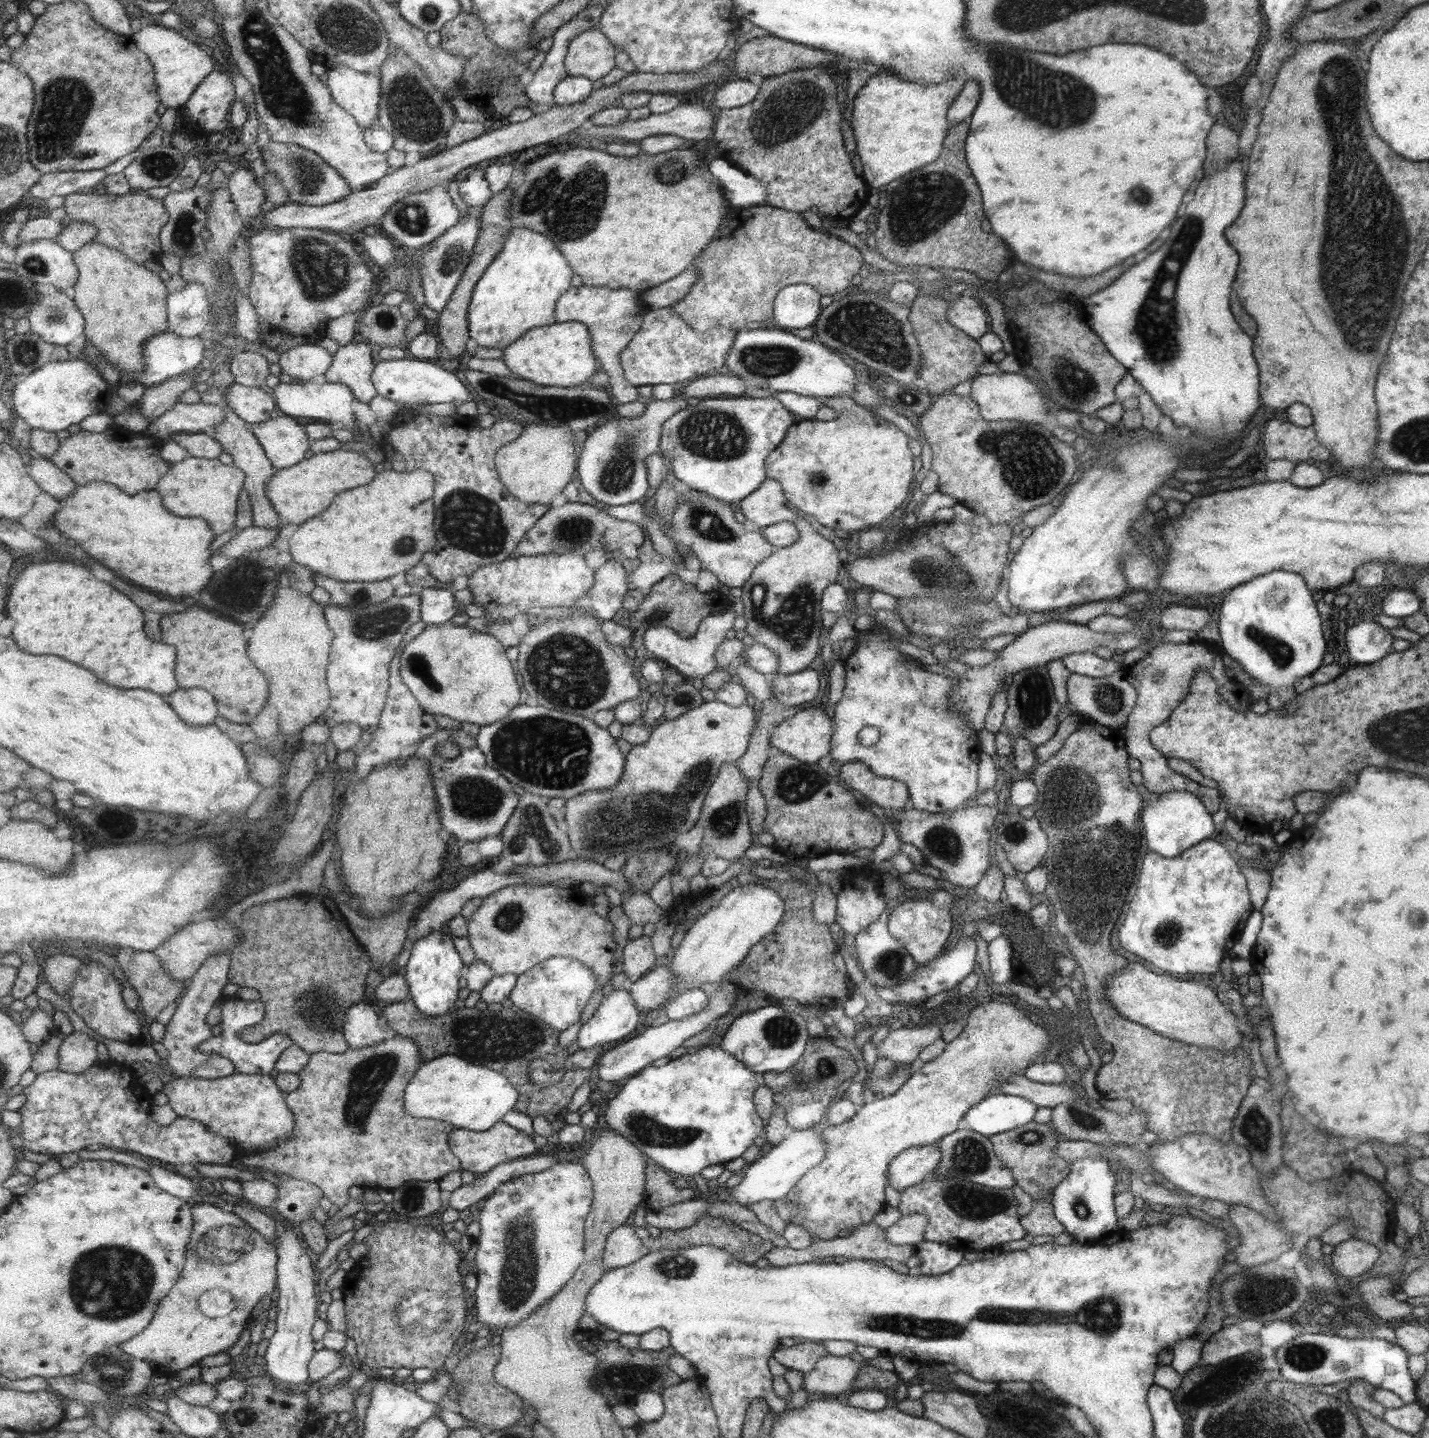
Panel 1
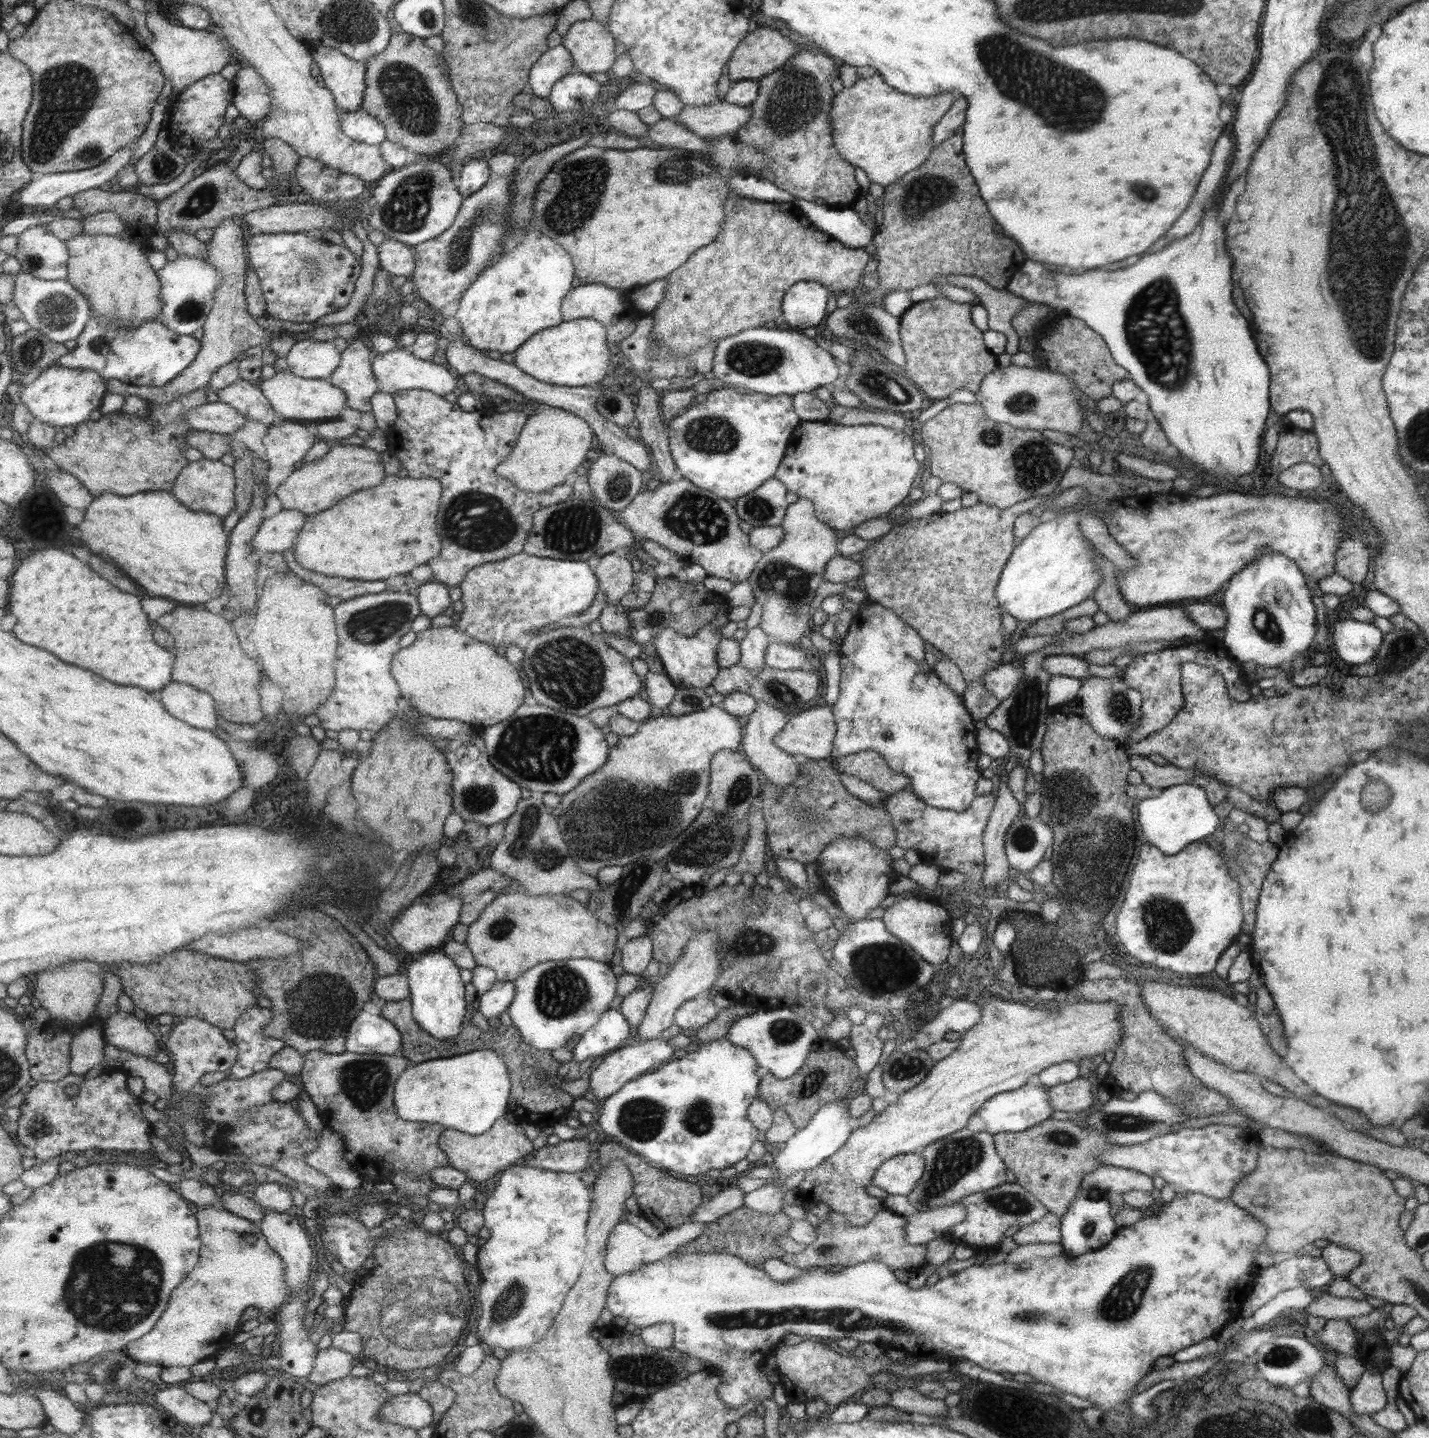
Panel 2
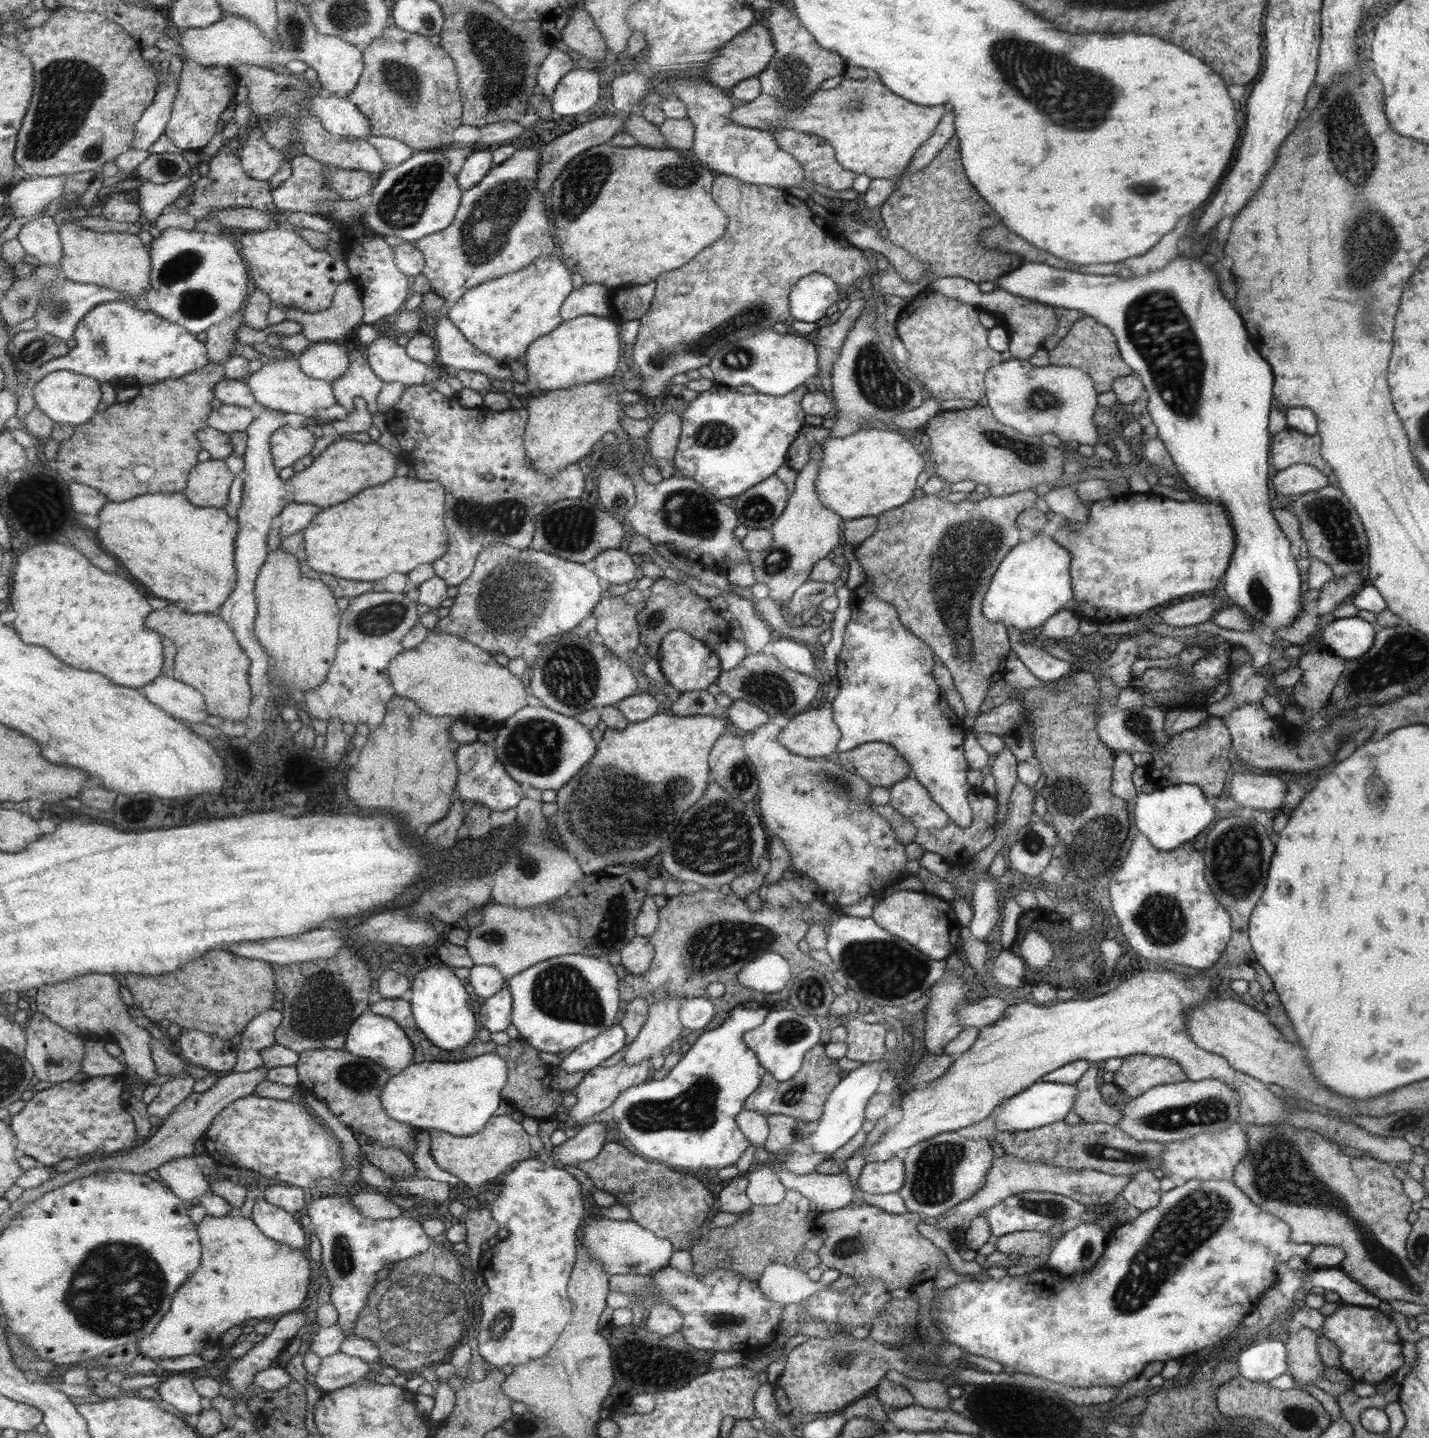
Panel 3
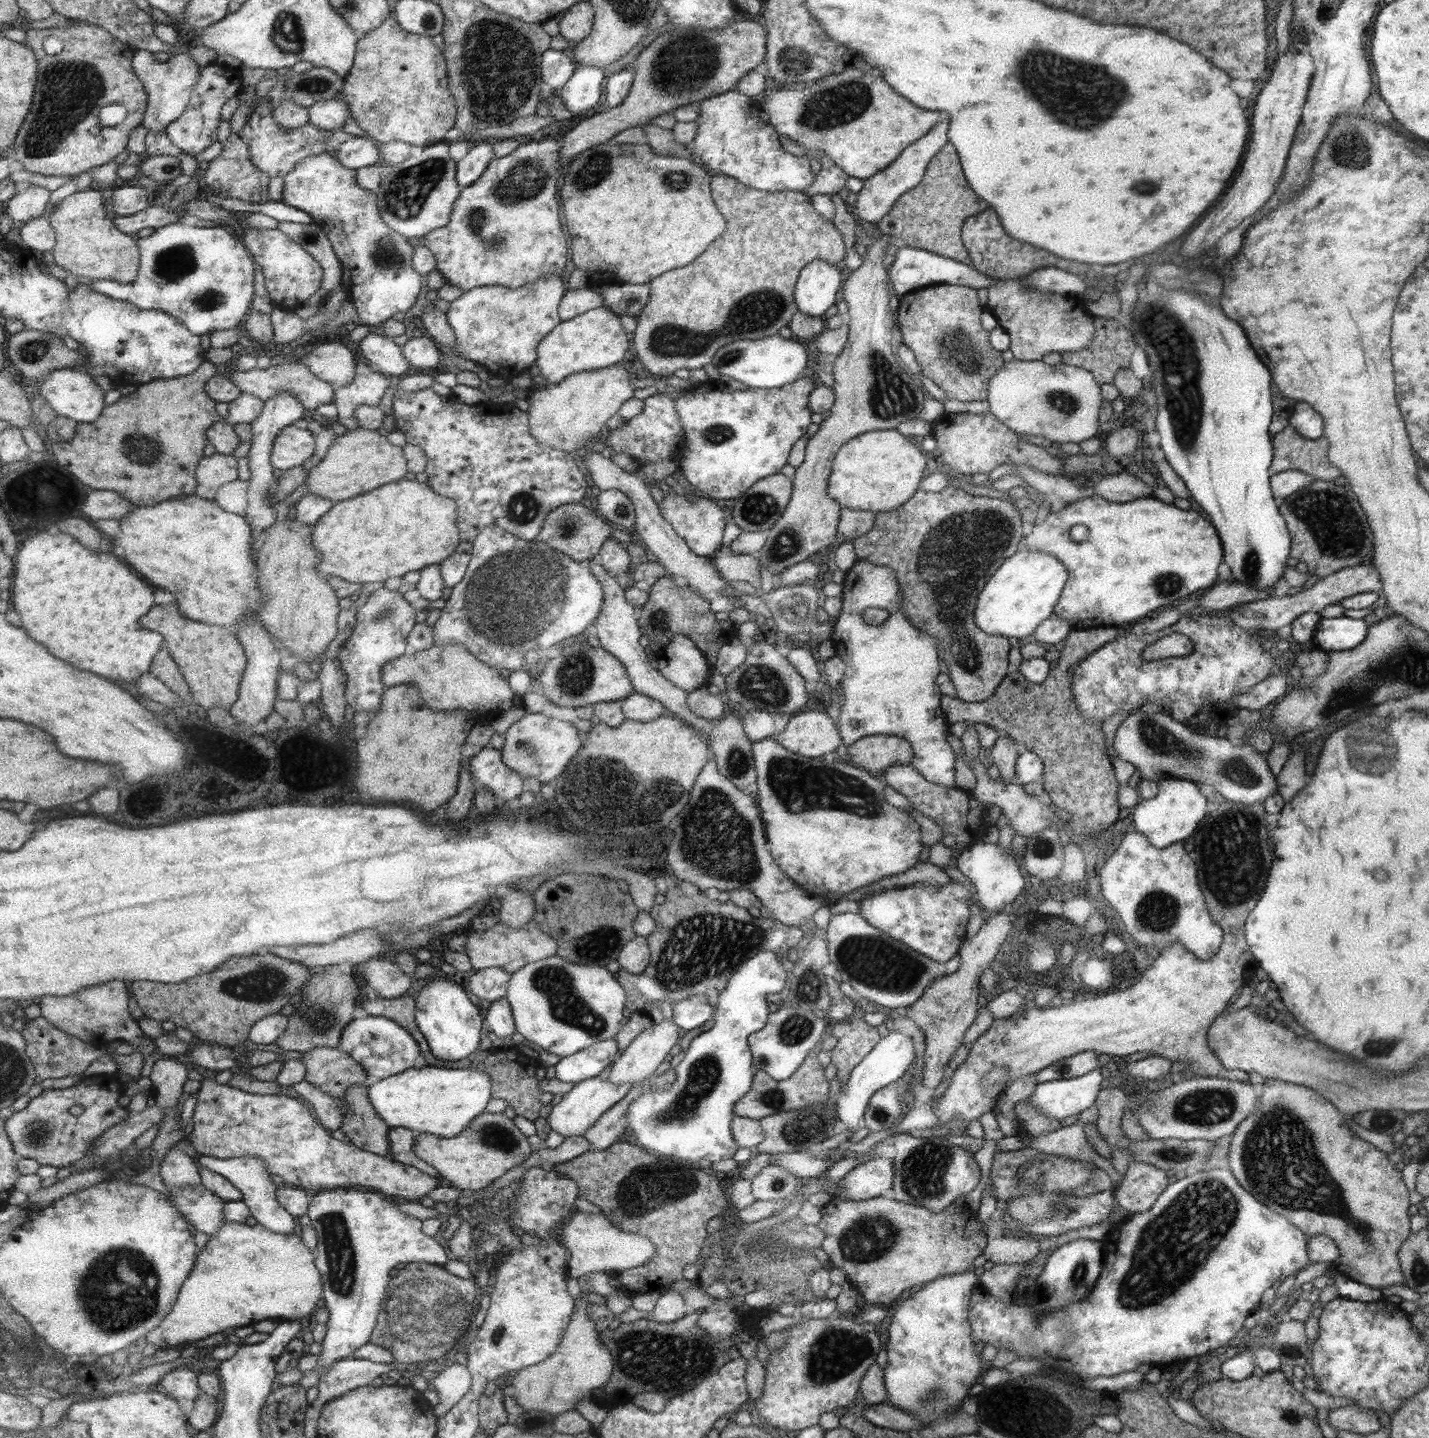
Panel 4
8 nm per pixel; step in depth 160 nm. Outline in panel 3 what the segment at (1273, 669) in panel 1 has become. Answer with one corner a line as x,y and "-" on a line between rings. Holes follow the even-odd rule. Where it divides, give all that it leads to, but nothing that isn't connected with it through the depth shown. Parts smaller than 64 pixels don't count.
1177,256
1172,259
1163,269
1157,271
1148,272
1143,276
1130,276
1129,278
1117,278
1117,276
1093,276
1093,274
1077,274
1077,272
1069,272
1069,270
1055,270
1051,266
1043,266
1043,264
1031,264
1023,263
1020,268
1008,272
1006,275
1001,275
994,280
996,286
999,286
1000,290
1005,290
1008,294
1016,295
1017,297
1027,298
1033,302
1040,304
1066,308
1069,310
1080,310
1081,314
1093,317
1099,321
1102,325
1109,327
1112,333
1116,337
1117,346
1120,349
1121,358
1125,364
1129,366
1132,373
1135,373
1141,377
1142,385
1147,391
1147,412
1149,418
1155,425
1156,437
1163,443
1168,455
1171,457
1174,463
1174,470
1178,472
1178,475
1183,478
1183,482
1187,484
1187,488
1191,492
1195,492
1197,496
1201,496
1207,502
1219,502
1221,506
1224,506
1224,510
1229,512
1229,520
1231,521
1232,530
1235,531
1234,549
1232,550
1231,558
1228,562
1228,568
1225,569
1225,582
1223,588
1225,594
1233,602
1233,605
1237,605
1241,612
1244,612
1251,620
1253,632
1257,628
1269,628
1273,631
1283,631
1283,638
1286,639
1286,635
1293,629
1292,618
1297,616
1299,612
1299,570
1295,566
1295,558
1291,556
1291,550
1289,550
1289,542
1287,538
1283,536
1281,528
1277,526
1273,514
1271,514
1271,502
1267,498
1267,460
1269,460
1269,433
1267,432
1267,414
1270,414
1269,404
1271,404
1271,382
1275,382
1275,376
1271,376
1271,370
1269,370
1268,362
1265,362
1253,348
1253,344
1249,342
1249,336
1243,328
1243,322
1241,317
1227,301
1221,292
1219,292
1219,286
1214,272
1211,271
1211,265
1203,261
1203,258
1185,258

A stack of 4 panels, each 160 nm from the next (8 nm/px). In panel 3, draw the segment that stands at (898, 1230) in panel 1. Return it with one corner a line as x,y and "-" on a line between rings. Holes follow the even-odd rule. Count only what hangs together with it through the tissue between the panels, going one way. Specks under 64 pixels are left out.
1004,1152
1002,1156
993,1158
985,1186
977,1191
972,1198
962,1201
950,1210
947,1210
945,1214
937,1217
936,1223
933,1226
947,1232
965,1231
969,1228
973,1218
985,1214
989,1208
1001,1203
1009,1196
1019,1194
1019,1192
1051,1192
1051,1194
1065,1196
1073,1200
1073,1202
1079,1202
1079,1204
1085,1207
1089,1205
1111,1204
1125,1188
1131,1175
1111,1176
1092,1168
1072,1169
1056,1167
1043,1161
1024,1161

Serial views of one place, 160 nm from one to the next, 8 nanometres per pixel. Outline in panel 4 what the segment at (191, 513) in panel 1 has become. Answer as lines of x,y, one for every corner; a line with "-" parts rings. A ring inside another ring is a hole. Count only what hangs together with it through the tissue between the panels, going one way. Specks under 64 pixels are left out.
219,452
205,457
198,466
196,494
201,498
216,500
219,488
239,478
237,458

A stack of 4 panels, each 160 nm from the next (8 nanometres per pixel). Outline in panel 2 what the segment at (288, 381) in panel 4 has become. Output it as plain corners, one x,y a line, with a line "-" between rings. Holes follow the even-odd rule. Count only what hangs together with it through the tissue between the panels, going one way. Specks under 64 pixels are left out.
290,370
275,373
273,377
261,380
258,385
276,412
286,420
337,420
348,404
348,395
341,387
325,379
301,378

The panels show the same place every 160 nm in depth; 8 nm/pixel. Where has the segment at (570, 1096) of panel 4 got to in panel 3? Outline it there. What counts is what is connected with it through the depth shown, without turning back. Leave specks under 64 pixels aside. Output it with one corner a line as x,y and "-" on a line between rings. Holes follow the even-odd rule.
650,1058
637,1066
629,1066
627,1062
624,1062
624,1059
621,1059
621,1061
611,1067
605,1068
600,1066
590,1070
577,1090
574,1091
577,1100
572,1107
567,1108
568,1123
577,1122
578,1124
583,1124
586,1123
585,1120
587,1118
593,1118
595,1114
607,1110
609,1106
613,1106
617,1102
618,1097
626,1090
633,1088
633,1086
639,1086
649,1080
649,1074
651,1074
652,1070

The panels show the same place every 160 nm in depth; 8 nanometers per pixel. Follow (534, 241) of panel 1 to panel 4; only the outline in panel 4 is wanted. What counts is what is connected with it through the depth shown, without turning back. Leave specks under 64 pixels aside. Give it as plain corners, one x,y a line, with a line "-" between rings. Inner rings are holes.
551,275
538,280
528,286
513,290
503,285
480,286
464,292
461,298
450,305
446,313
453,330
456,331
456,345
460,356
466,360
485,367
490,376
499,379
512,379
513,377
528,373
531,366
537,363
538,348
541,341
551,334
561,323
560,305
568,293
561,275

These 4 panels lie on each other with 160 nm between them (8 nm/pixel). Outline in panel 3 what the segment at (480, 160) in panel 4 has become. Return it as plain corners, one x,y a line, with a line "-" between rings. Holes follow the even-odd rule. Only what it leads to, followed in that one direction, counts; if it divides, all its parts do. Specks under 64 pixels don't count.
487,148
470,150
457,173
463,192
477,186
494,165
494,153
487,151

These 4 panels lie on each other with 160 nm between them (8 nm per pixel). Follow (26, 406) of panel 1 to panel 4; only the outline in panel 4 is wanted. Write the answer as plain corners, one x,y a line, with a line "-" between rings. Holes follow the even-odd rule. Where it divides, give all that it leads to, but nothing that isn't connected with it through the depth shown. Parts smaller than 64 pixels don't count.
79,369
55,370
45,378
39,392
58,414
77,423
99,420
106,407
106,391

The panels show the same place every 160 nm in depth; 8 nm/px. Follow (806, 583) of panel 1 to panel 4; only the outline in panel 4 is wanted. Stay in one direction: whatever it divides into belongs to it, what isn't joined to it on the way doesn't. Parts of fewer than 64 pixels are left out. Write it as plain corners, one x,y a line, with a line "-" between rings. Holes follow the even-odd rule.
880,233
869,246
866,246
867,252
865,252
859,268
846,275
842,300
847,305
845,324
848,326
848,339
833,363
834,403
831,405
829,417
822,421
816,433
809,437
804,450
804,459
794,471
790,502
787,503
782,516
767,530
765,544
756,554
759,564
772,576
784,572
788,566
796,562
807,559
811,552
817,552
823,546
827,547
827,544
833,542
833,536
839,534
839,532
835,532
838,530
839,504
836,499
829,498
828,476
832,472
832,460
841,446
859,434
883,429
891,430
895,429
895,426
901,422
919,419
921,409
924,406
923,400
928,397
927,394
923,394
919,390
917,380
912,376
907,376
901,370
897,358
893,356
893,352
889,348
891,346
889,344
891,342
891,314
889,314
891,294
887,290
887,270
883,268
883,256
885,256
887,244
890,244
889,240
889,235

